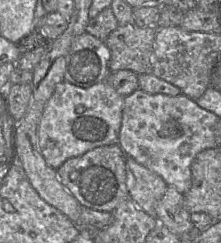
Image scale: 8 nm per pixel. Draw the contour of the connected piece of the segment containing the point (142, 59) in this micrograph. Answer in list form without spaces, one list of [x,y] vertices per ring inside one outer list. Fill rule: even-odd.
[[[133,22],[119,25],[105,39],[110,50],[110,72],[131,70],[151,74],[156,27],[138,27]]]

